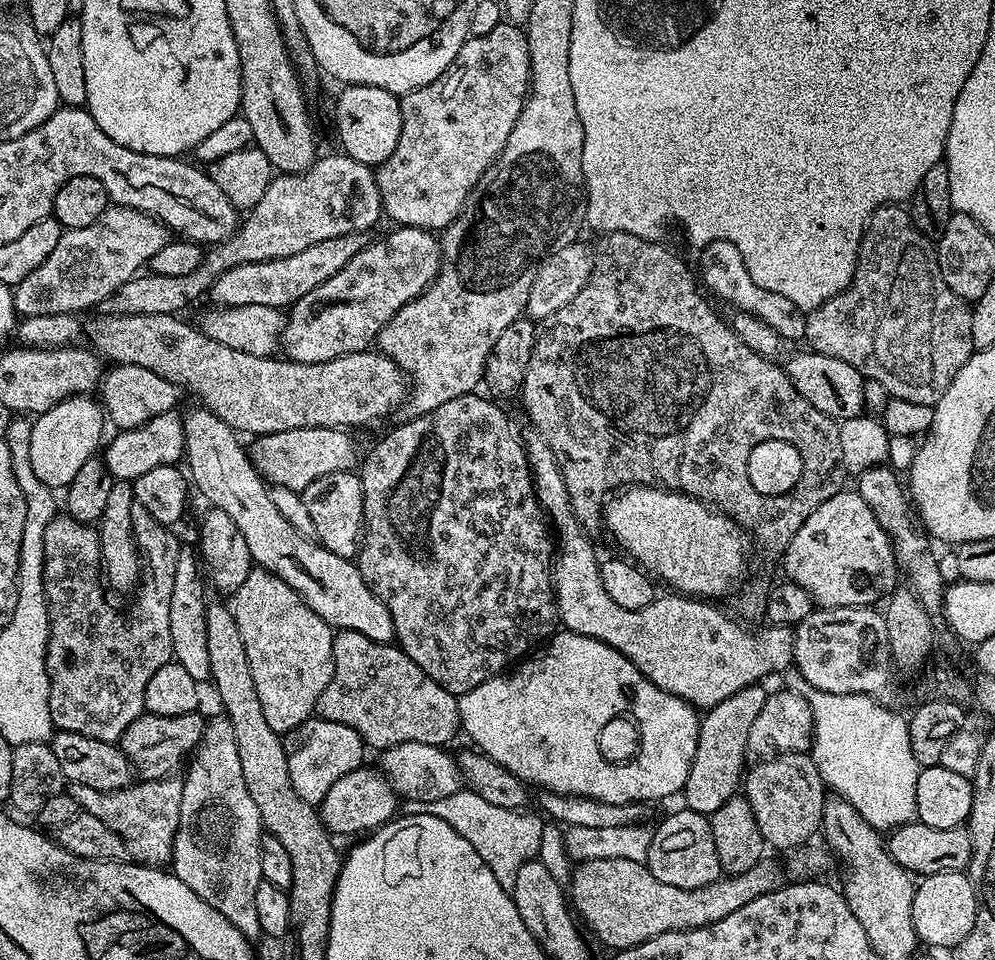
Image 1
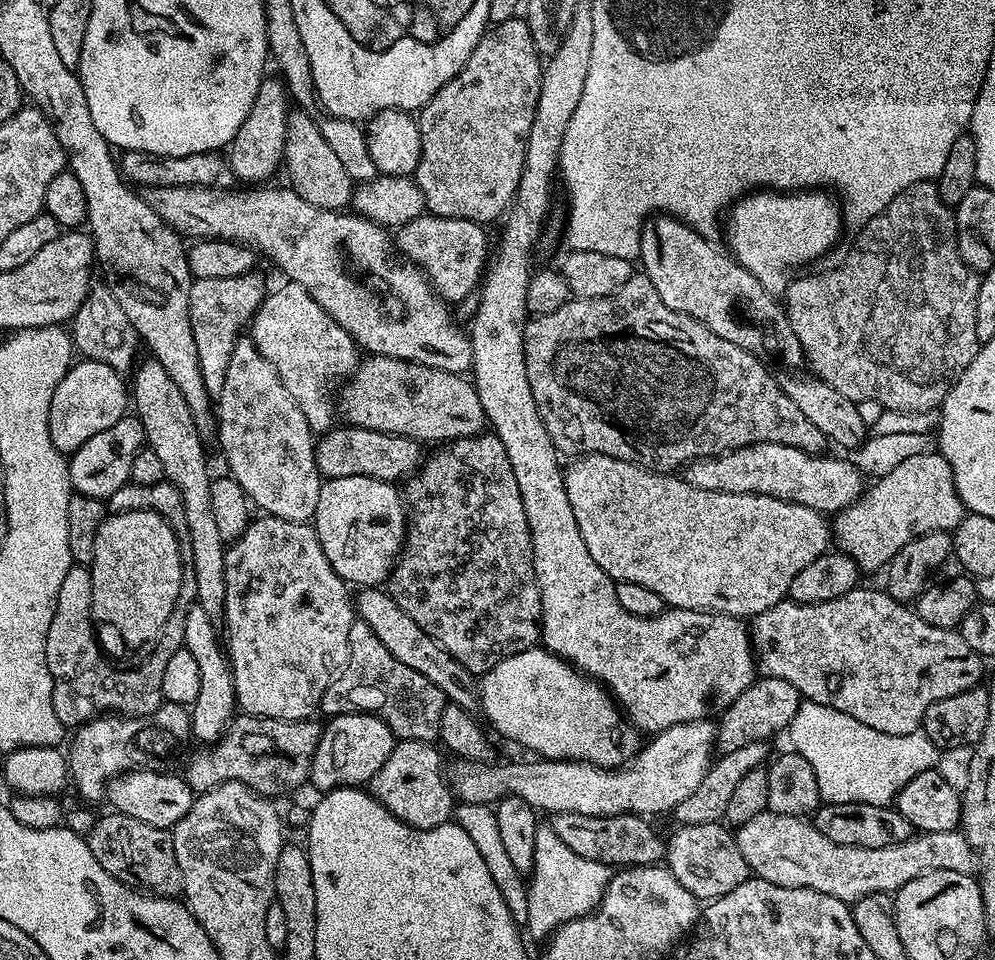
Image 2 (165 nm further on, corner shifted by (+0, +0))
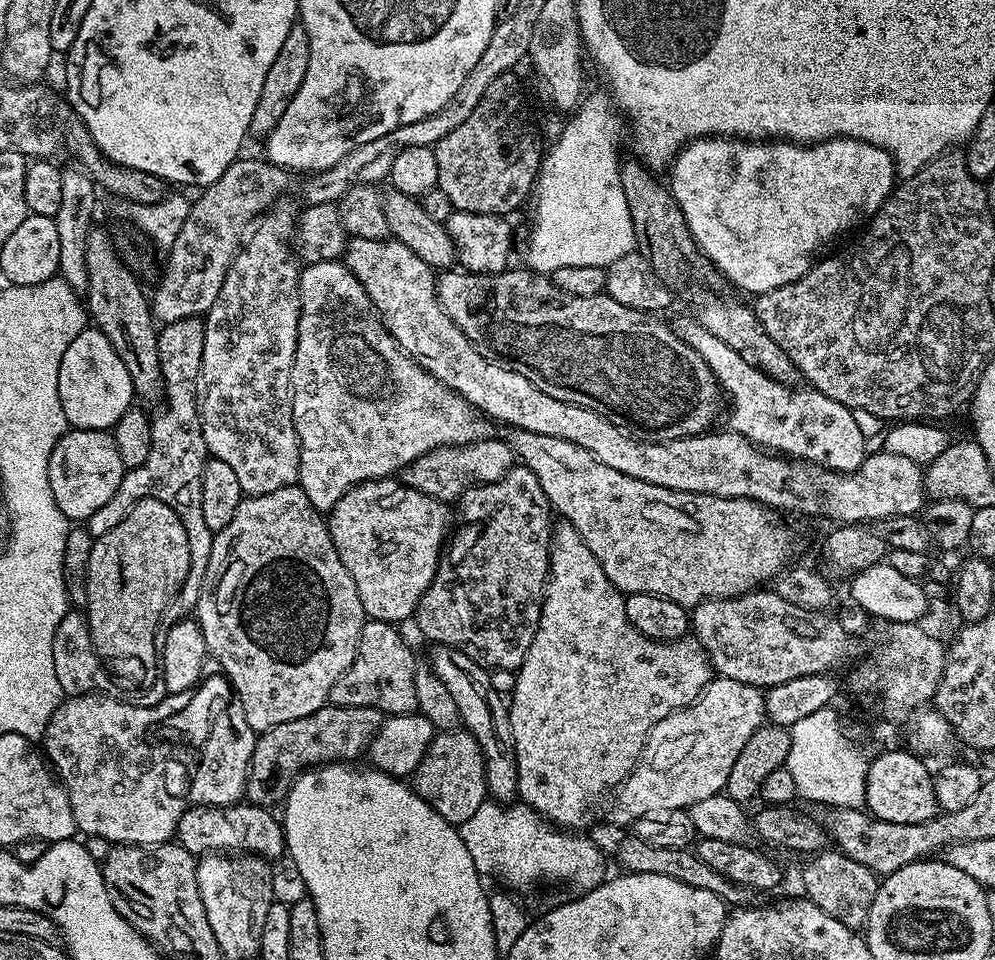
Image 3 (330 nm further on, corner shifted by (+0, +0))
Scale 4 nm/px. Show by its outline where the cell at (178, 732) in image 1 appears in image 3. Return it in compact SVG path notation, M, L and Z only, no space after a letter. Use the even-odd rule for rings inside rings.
M327 703L314 710L314 714L306 714L306 718L294 718L294 722L282 722L259 733L252 755L252 769L248 772L247 799L261 806L279 805L287 797L301 772L318 768L321 764L352 762L363 757L385 719L383 712L370 706L338 706Z

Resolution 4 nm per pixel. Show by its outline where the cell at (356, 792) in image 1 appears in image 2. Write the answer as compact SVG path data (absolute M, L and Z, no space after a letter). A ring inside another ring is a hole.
M397 740L390 758L386 758L382 770L378 770L378 774L374 774L370 781L370 791L374 799L382 806L386 806L386 810L390 810L394 818L418 830L437 828L449 823L454 816L454 797L452 787L448 785L446 760L440 757L439 751L441 752L441 749L435 743L427 740Z

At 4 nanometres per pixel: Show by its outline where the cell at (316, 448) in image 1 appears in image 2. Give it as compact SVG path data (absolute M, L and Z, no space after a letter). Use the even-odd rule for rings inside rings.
M351 426L333 427L323 433L316 444L316 465L324 480L334 478L374 478L389 482L403 481L412 475L422 463L421 441L405 436L391 436L378 430L353 428Z

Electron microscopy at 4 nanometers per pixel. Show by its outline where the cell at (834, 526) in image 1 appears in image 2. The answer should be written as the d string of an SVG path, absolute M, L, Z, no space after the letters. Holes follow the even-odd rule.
M939 450L909 458L908 461L900 463L896 469L890 470L890 474L879 477L873 484L876 485L865 496L845 503L844 507L835 513L830 524L835 547L850 558L854 558L861 573L876 572L879 568L880 571L887 569L894 554L898 554L898 550L902 550L906 542L931 532L952 532L966 515L962 498L958 498L958 490L954 486L954 474L950 470L950 464Z

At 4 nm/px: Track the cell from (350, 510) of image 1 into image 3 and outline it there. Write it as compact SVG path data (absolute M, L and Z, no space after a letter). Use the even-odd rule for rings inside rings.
M385 478L355 484L327 513L334 550L354 578L367 619L399 625L407 616L415 617L450 532L448 508L445 501L430 498L399 479Z

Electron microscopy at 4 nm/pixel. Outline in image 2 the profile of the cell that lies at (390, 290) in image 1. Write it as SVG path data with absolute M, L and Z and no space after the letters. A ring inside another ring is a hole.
M425 214L414 218L414 222L402 225L395 233L394 244L403 259L415 264L427 276L429 284L440 293L441 298L449 305L456 306L459 300L464 300L472 291L472 295L477 291L478 283L485 273L490 247L488 248L488 236L484 232L487 231L481 225L469 220Z

